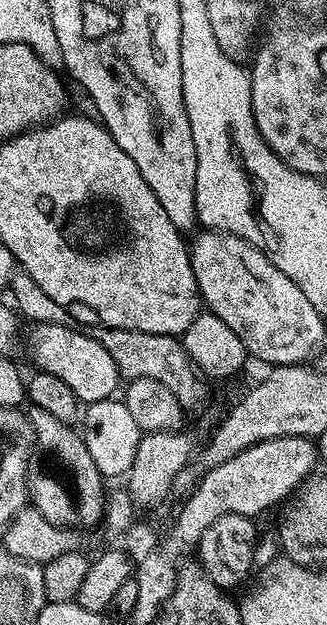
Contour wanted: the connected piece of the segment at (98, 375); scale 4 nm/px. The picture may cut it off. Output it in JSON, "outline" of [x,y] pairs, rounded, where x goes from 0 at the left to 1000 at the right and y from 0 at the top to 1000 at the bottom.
{"outline":[[[110,515],[76,534],[76,554],[89,573],[110,579],[116,590],[138,598],[174,602],[174,608],[199,608],[211,621],[242,635],[245,645],[294,643],[343,635],[352,622],[370,618],[364,590],[346,582],[346,570],[297,550],[275,533],[226,528],[217,518],[138,518]]]}

